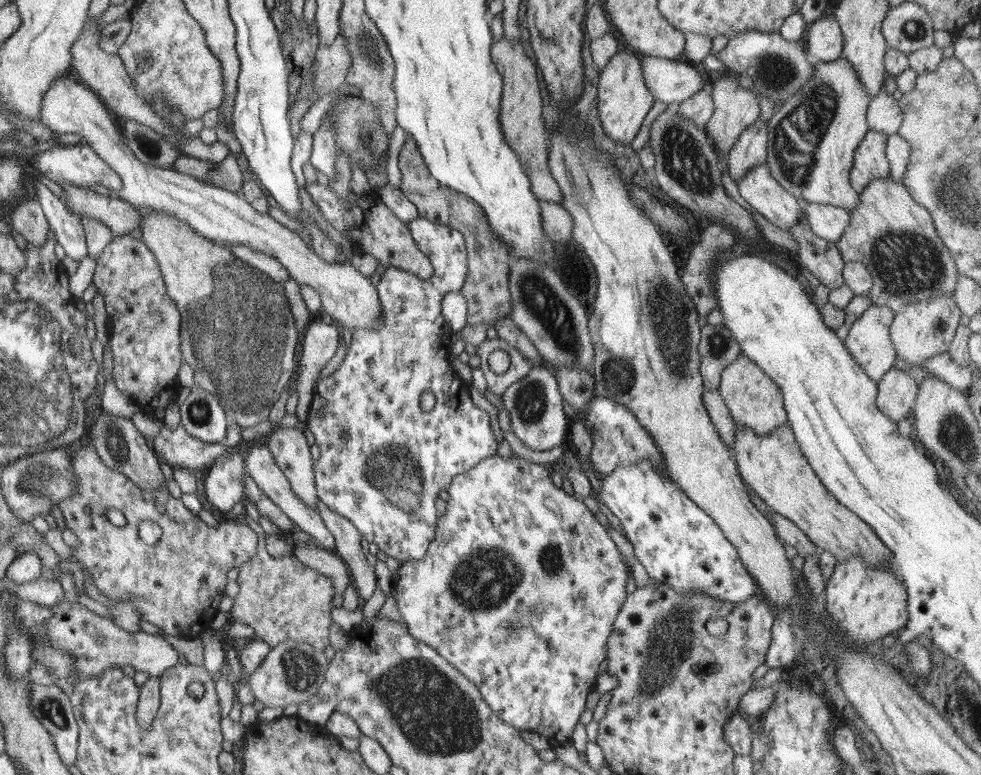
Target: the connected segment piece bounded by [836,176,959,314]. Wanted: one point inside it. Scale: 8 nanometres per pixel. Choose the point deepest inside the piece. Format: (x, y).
(893, 235)

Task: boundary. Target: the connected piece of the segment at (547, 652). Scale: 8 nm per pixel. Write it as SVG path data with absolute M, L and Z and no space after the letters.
M516 454L511 459L499 455L489 456L476 464L470 471L456 475L454 482L448 487L445 503L446 511L440 517L439 530L435 536L427 556L422 560L409 560L402 563L394 579L395 600L400 612L401 621L405 622L408 632L416 640L436 649L464 676L468 677L505 723L519 730L538 732L547 741L556 740L566 745L572 742L573 732L580 714L586 709L588 694L594 690L597 672L604 659L607 658L607 642L614 628L614 621L626 600L626 582L629 574L626 564L622 562L617 544L609 535L603 524L594 513L568 494L562 487L556 487L550 476L551 471L540 463L532 463Z

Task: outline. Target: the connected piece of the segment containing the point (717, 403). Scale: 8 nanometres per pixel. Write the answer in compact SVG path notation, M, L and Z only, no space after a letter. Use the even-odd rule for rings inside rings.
M705 388L701 397L711 421L719 432L720 440L726 444L726 448L734 448L737 424L730 414L730 409L726 406L721 392L719 389Z

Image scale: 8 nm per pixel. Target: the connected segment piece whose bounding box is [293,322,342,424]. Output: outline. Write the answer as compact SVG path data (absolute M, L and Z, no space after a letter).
M312 322L306 328L304 343L300 345L300 373L296 374L296 381L293 382L293 390L299 396L295 414L303 424L315 395L315 382L334 358L341 337L341 330L336 324Z

